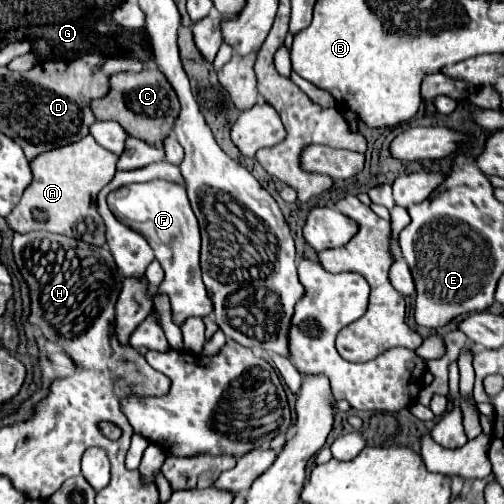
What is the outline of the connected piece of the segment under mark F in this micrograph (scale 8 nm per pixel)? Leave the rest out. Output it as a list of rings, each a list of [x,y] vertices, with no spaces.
[[[160,178],[144,184],[128,184],[108,194],[108,206],[124,226],[146,238],[156,260],[162,264],[164,280],[158,292],[170,296],[174,322],[180,326],[188,316],[208,316],[212,312],[212,300],[200,276],[200,228],[190,208],[186,188]]]

